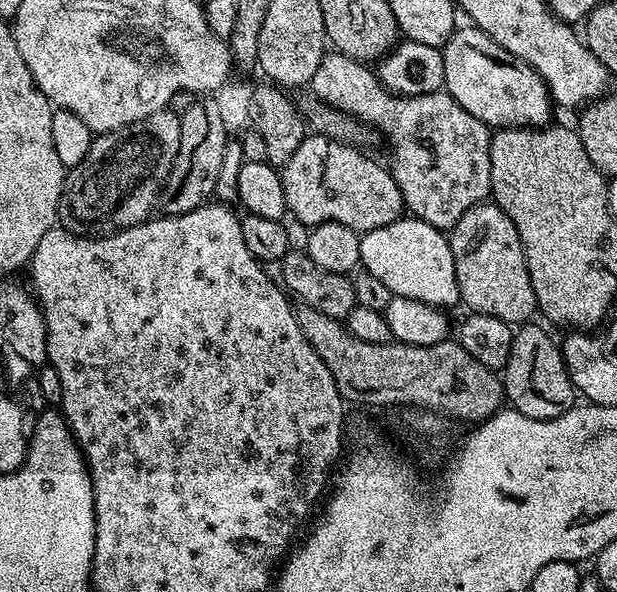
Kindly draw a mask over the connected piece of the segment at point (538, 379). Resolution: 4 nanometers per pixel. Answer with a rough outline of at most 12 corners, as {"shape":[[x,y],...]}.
{"shape":[[536,323],[513,332],[507,404],[549,421],[577,404],[559,344]]}

